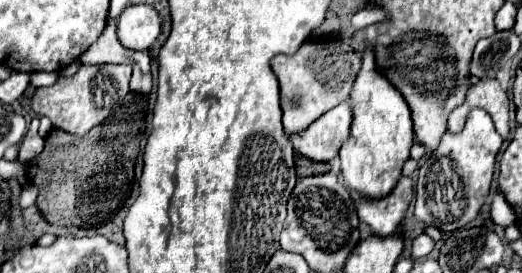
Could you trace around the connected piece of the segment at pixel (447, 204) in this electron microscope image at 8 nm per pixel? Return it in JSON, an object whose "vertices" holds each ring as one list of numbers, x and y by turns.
{"vertices":[[473,109,467,115,465,129,457,135,447,133,441,139,439,149,421,163,415,201,417,219,439,227,443,233,457,231,469,221,473,221,481,205,485,203,485,197,489,195,495,157,501,143,503,139,501,135,497,135,487,111]]}

